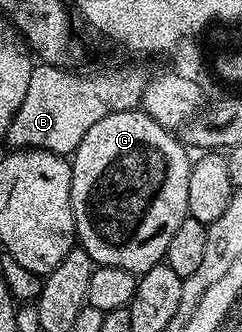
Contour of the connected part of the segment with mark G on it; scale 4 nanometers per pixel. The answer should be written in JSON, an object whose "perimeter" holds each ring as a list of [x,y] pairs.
{"perimeter":[[[142,109],[112,112],[91,125],[81,143],[70,155],[72,180],[70,205],[76,222],[79,246],[92,259],[93,264],[114,269],[126,269],[141,276],[148,269],[165,262],[170,237],[182,221],[189,218],[190,173],[193,160],[188,159],[189,148],[169,128],[158,125]]]}

